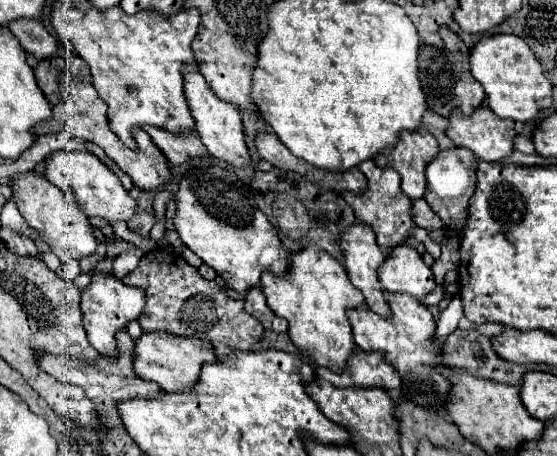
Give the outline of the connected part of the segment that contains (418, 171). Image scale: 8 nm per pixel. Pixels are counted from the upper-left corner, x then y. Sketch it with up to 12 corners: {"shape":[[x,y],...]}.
{"shape":[[422,128],[402,132],[388,166],[402,192],[424,198],[426,166],[438,156],[436,138]]}

